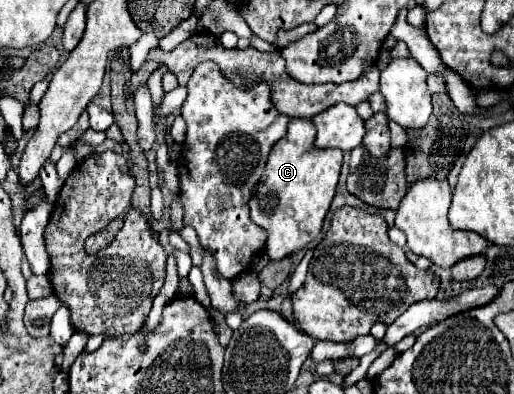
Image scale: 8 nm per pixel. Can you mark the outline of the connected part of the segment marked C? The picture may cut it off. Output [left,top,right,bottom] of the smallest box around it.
[250,118,342,260]

